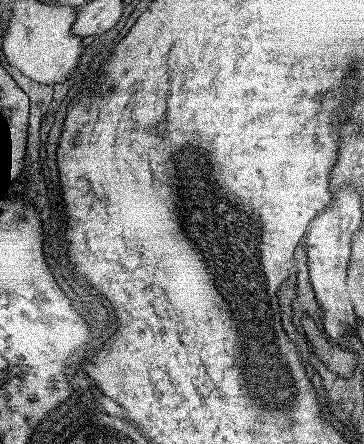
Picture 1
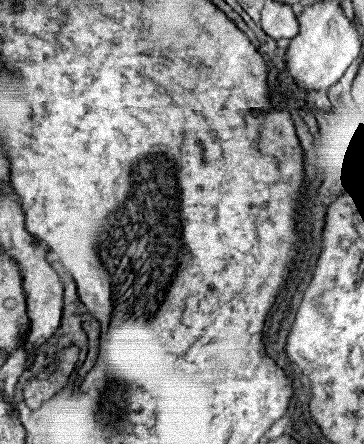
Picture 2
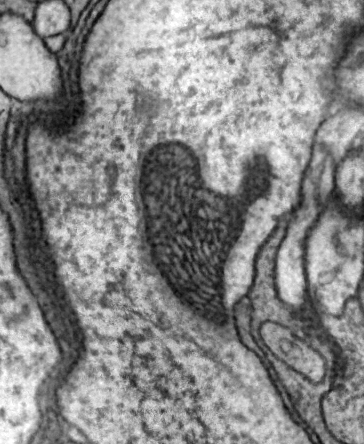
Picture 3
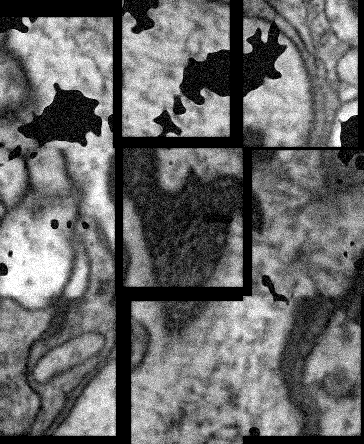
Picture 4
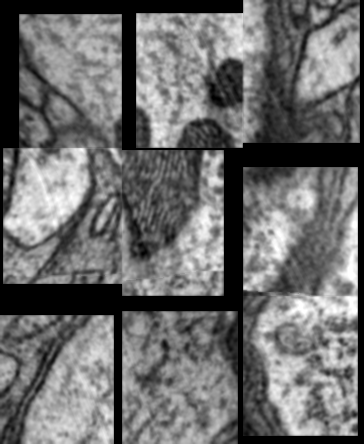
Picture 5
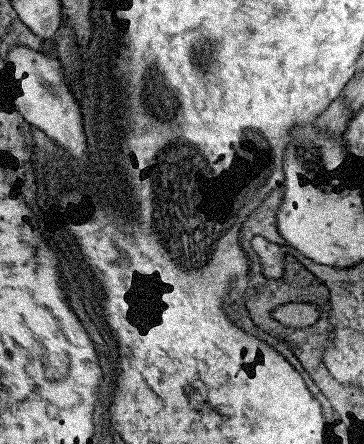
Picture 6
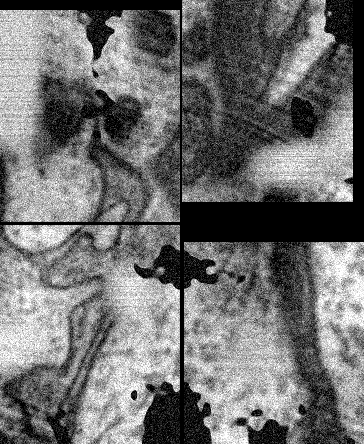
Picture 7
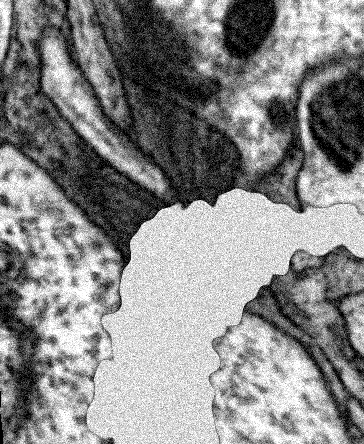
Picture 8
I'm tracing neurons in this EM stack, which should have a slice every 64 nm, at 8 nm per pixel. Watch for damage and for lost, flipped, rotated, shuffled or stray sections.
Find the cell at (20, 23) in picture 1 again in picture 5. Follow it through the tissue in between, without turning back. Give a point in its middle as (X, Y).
(335, 55)

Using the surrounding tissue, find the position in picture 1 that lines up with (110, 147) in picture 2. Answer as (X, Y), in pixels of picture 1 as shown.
(238, 132)

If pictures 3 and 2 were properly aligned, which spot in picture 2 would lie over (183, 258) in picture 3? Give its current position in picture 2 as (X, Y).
(148, 270)

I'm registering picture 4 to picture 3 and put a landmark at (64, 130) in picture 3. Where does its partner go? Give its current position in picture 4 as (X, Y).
(344, 171)

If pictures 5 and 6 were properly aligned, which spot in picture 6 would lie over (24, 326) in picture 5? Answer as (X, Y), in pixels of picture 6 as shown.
(313, 325)

